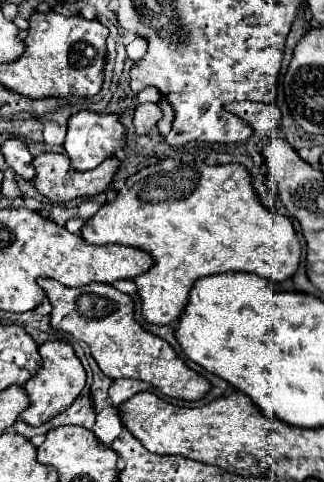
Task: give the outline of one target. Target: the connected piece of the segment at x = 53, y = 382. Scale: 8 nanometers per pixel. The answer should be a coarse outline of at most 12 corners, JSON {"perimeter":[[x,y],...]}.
{"perimeter":[[64,341],[40,345],[42,367],[20,415],[34,427],[68,409],[84,367]]}

